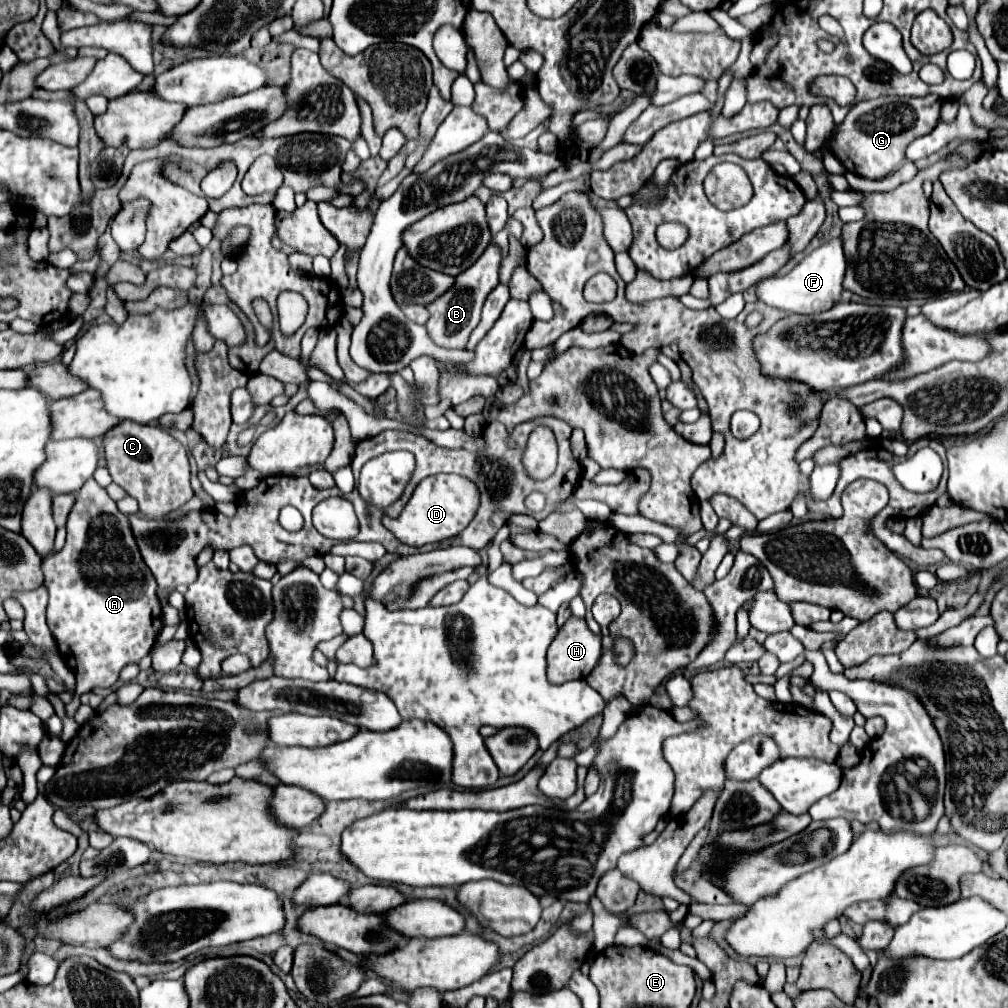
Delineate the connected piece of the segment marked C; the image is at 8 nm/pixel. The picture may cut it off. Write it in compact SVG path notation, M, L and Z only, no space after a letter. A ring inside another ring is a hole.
M131 420L121 422L121 426L115 426L105 436L105 456L113 482L133 496L139 502L141 514L149 518L161 518L169 514L169 510L175 510L193 498L193 490L189 486L191 468L187 450L159 426L143 426Z

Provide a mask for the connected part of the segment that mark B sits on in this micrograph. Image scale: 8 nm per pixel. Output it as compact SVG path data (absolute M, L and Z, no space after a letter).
M491 244L485 250L485 254L481 254L481 258L469 270L461 272L455 278L455 284L445 294L441 294L437 300L433 300L431 304L425 306L431 314L425 326L427 326L431 340L437 346L441 346L441 348L463 348L463 346L467 346L467 340L469 340L473 328L481 320L481 308L485 304L485 298L499 284L499 266L501 266L501 250Z

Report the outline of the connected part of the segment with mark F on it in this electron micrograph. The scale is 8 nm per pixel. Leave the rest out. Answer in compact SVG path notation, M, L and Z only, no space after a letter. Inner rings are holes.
M831 238L823 242L819 248L809 252L791 272L785 276L771 276L757 284L757 298L769 306L779 310L787 310L793 314L817 314L831 310L835 304L841 302L843 292L843 278L845 278L845 252L843 252L843 238Z

